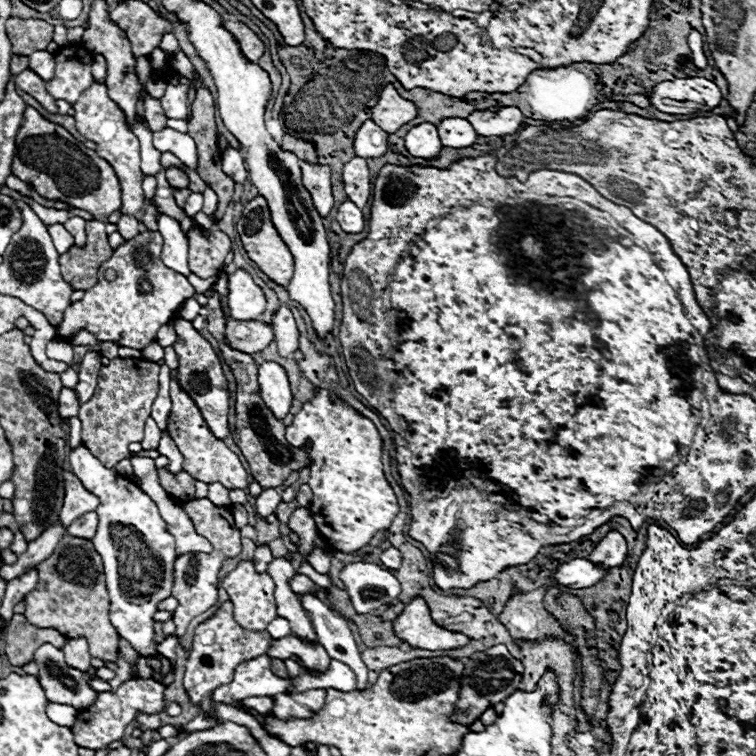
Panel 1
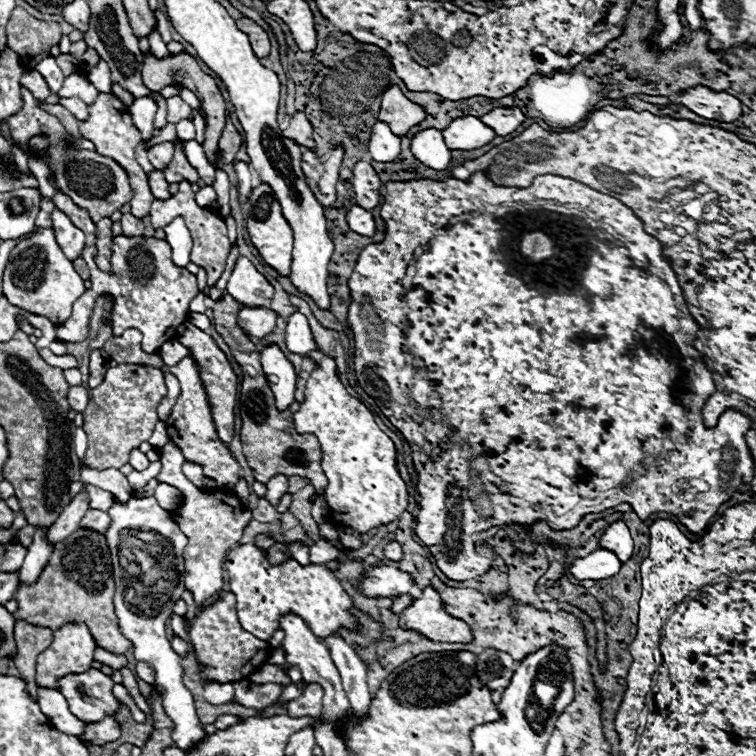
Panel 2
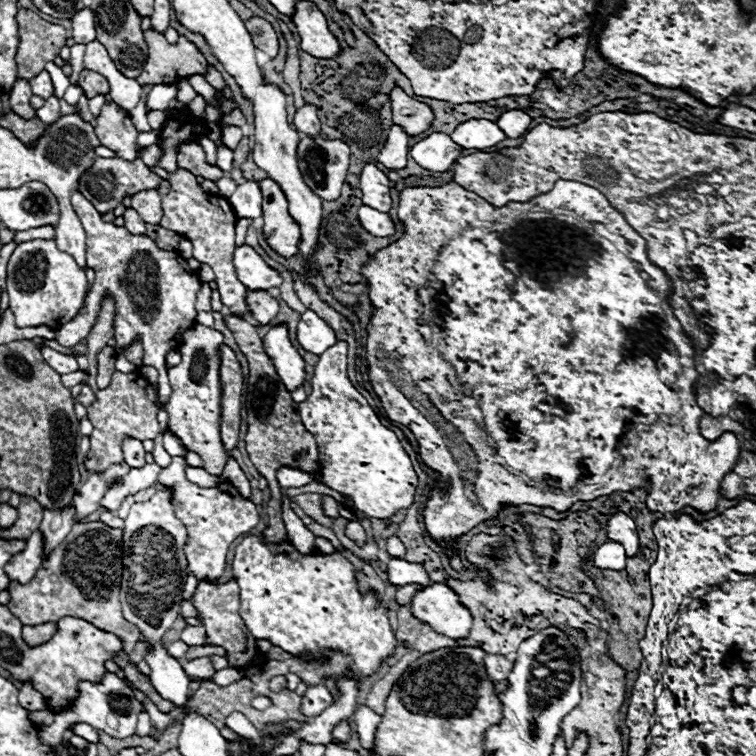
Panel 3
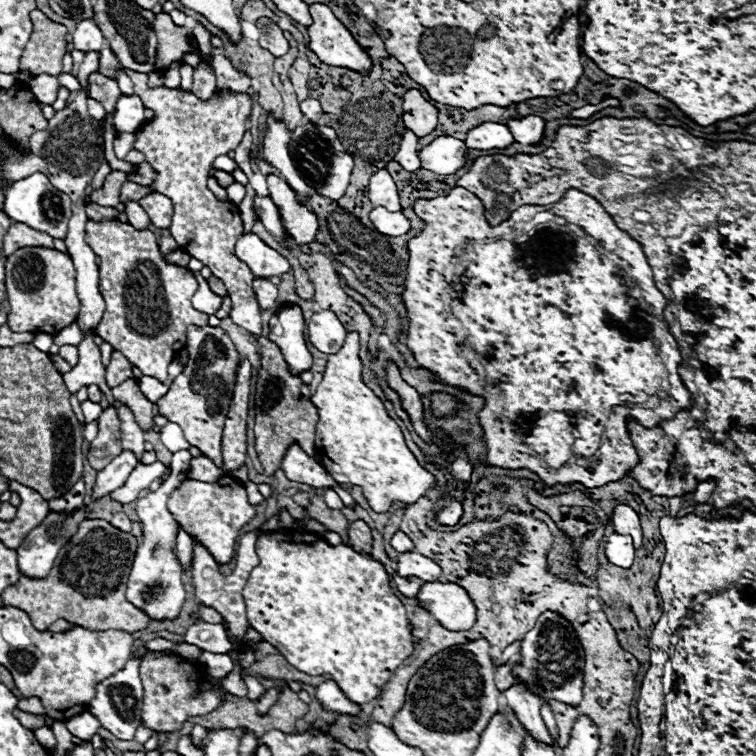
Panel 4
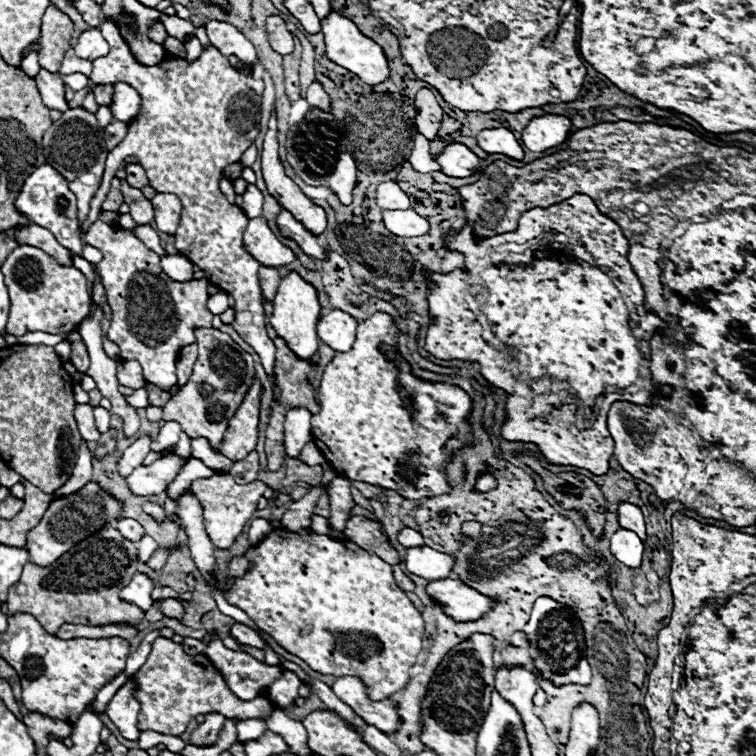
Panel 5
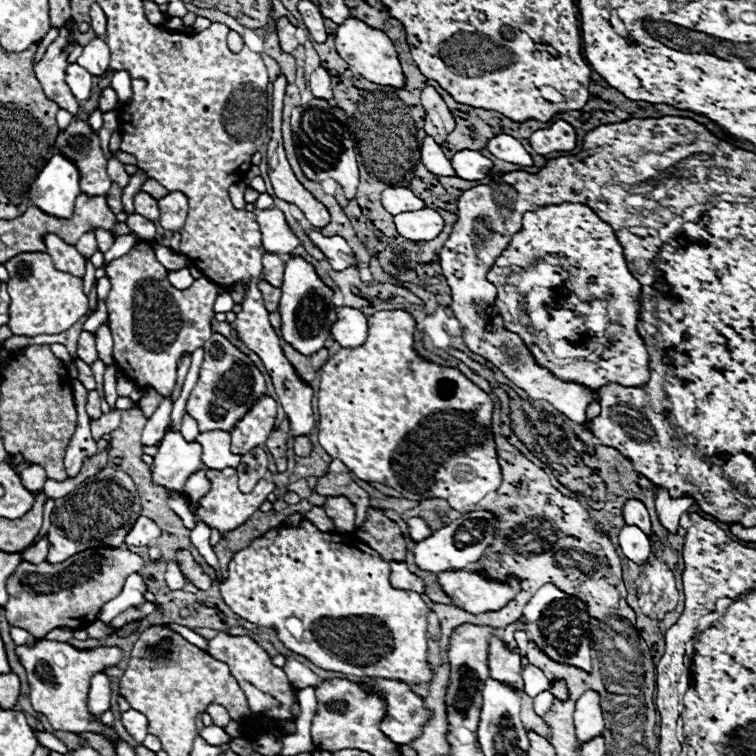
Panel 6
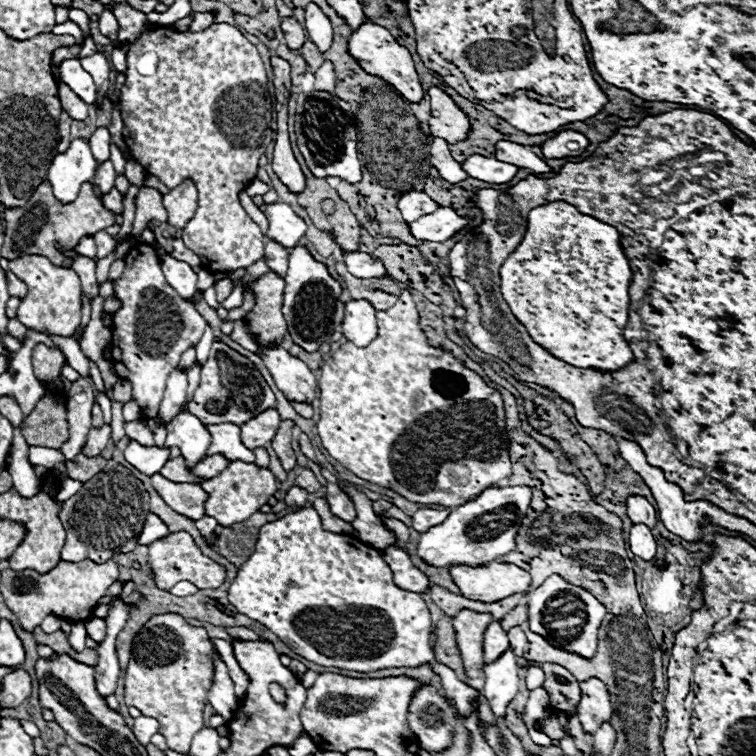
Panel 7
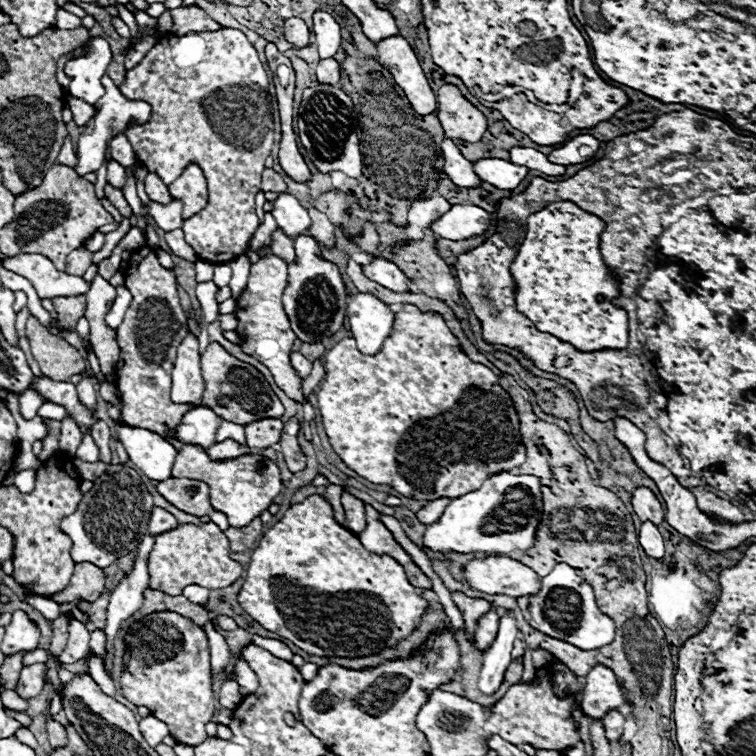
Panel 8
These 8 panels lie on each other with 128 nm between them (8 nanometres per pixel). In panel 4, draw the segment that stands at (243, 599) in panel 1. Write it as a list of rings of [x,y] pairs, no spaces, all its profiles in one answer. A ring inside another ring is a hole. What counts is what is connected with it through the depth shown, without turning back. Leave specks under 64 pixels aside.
[[[300,528],[260,532],[256,554],[260,564],[252,570],[242,590],[250,626],[278,648],[294,668],[310,676],[330,674],[350,700],[366,704],[378,698],[392,672],[414,652],[412,624],[406,606],[392,594],[386,566],[354,552],[350,546],[330,546],[324,538]]]

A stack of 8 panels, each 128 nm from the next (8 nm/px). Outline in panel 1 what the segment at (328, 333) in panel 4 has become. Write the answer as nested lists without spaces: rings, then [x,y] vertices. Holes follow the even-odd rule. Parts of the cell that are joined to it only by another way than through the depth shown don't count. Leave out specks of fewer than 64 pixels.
[[[288,306],[278,308],[276,316],[272,318],[272,328],[274,328],[274,336],[276,336],[276,344],[278,344],[278,354],[280,356],[290,356],[298,350],[298,340],[300,340],[300,332],[294,320],[294,314],[290,312]]]

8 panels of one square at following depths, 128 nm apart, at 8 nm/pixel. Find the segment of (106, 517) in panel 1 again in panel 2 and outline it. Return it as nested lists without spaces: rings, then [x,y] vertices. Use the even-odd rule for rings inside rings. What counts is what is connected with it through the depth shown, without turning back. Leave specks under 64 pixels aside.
[[[78,426],[78,428],[74,430],[74,446],[76,446],[78,458],[84,460],[84,452],[86,452],[86,448],[88,448],[88,436],[86,436],[86,432],[82,430],[82,426]],[[134,496],[126,504],[114,504],[108,510],[108,514],[112,518],[112,526],[106,530],[106,538],[108,538],[110,554],[112,554],[112,568],[114,568],[114,582],[116,582],[114,606],[116,606],[120,630],[134,644],[134,658],[140,662],[148,662],[156,672],[154,688],[162,696],[164,712],[174,722],[174,730],[172,730],[174,744],[180,750],[192,750],[208,734],[204,732],[198,720],[194,698],[182,682],[182,674],[184,674],[180,666],[182,658],[172,650],[170,640],[166,638],[166,622],[174,614],[172,606],[176,600],[182,598],[182,592],[186,590],[182,582],[182,576],[184,576],[182,552],[188,544],[188,536],[172,520],[172,514],[160,508],[160,504],[154,498]],[[128,530],[156,532],[160,534],[160,542],[122,544],[126,536],[124,532]],[[120,558],[132,558],[132,560],[120,560]]]

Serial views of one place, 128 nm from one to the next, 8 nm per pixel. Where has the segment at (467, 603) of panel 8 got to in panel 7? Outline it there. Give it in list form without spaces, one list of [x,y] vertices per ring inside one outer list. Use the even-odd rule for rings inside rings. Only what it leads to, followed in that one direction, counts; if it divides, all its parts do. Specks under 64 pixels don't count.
[[[460,610],[458,616],[454,616],[456,642],[462,654],[464,670],[468,676],[468,686],[476,690],[482,690],[484,686],[482,636],[490,622],[492,622],[492,614],[478,614],[474,610]]]

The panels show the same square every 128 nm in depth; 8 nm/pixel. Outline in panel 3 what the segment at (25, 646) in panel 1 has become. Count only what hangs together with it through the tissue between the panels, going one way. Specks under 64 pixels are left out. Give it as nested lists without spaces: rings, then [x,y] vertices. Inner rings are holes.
[[[48,622],[48,624],[40,624],[40,626],[24,626],[22,628],[22,638],[30,644],[30,646],[38,646],[44,644],[52,638],[52,634],[56,632],[56,622]],[[28,682],[20,688],[20,694],[18,694],[18,702],[22,708],[26,710],[44,710],[46,708],[46,702],[44,702],[44,696],[38,694]]]

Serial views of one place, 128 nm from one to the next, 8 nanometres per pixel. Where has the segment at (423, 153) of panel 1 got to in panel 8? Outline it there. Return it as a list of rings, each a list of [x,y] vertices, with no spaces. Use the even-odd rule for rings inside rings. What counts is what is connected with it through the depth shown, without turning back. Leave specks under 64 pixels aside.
[[[484,158],[474,162],[474,172],[488,184],[500,190],[514,190],[528,174],[526,166],[512,164],[510,160],[500,158]]]

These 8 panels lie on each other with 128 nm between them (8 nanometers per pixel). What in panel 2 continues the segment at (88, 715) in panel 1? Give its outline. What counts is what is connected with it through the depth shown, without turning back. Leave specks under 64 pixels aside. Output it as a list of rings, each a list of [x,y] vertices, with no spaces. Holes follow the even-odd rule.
[[[106,716],[102,722],[94,722],[94,724],[86,724],[84,734],[80,736],[82,740],[90,740],[96,746],[102,746],[106,742],[112,742],[120,736],[120,728],[114,716]]]

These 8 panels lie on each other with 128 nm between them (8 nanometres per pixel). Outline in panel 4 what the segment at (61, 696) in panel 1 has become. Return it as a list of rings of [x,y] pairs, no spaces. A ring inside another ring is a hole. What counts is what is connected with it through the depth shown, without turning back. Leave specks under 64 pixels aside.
[[[130,658],[130,662],[126,662],[124,670],[102,680],[98,684],[96,698],[88,704],[88,710],[100,720],[100,724],[120,740],[134,740],[134,732],[140,726],[144,690],[142,690],[142,682],[138,678],[138,664],[140,664],[140,660]],[[42,726],[42,728],[34,730],[34,736],[36,736],[36,740],[38,740],[42,746],[46,746],[46,748],[56,746],[56,736],[54,736],[54,734],[52,734],[52,730],[50,730],[50,728],[46,728],[46,726]]]

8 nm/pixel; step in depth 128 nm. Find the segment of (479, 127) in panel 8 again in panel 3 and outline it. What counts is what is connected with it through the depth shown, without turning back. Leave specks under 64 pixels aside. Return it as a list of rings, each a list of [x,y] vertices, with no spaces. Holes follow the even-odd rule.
[[[394,88],[390,92],[390,102],[394,124],[402,126],[410,136],[418,136],[432,126],[434,112],[430,106],[410,98],[402,88]]]

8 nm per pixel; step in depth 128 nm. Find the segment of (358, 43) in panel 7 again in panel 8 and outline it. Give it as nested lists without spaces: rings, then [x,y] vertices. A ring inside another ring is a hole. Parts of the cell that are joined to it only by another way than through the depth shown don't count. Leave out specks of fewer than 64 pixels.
[[[392,36],[376,42],[376,46],[380,52],[380,62],[392,72],[396,84],[406,92],[412,108],[422,116],[434,114],[438,108],[436,94],[430,88],[430,82],[410,42],[402,36]]]

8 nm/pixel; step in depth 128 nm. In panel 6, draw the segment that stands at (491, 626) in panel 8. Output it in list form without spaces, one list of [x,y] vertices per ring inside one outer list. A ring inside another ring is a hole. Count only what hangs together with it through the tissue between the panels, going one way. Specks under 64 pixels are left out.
[[[492,636],[490,646],[488,646],[488,668],[490,668],[490,676],[506,682],[518,690],[524,688],[522,676],[520,676],[520,656],[518,653],[512,652],[500,638]]]

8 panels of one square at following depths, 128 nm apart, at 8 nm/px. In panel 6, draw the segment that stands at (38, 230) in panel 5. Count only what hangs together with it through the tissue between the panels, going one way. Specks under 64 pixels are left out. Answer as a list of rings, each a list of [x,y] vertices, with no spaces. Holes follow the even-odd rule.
[[[48,234],[44,238],[44,242],[46,242],[48,254],[50,254],[54,266],[58,266],[58,270],[66,270],[70,274],[78,274],[80,278],[84,278],[86,258],[72,244],[66,244],[56,234]]]

